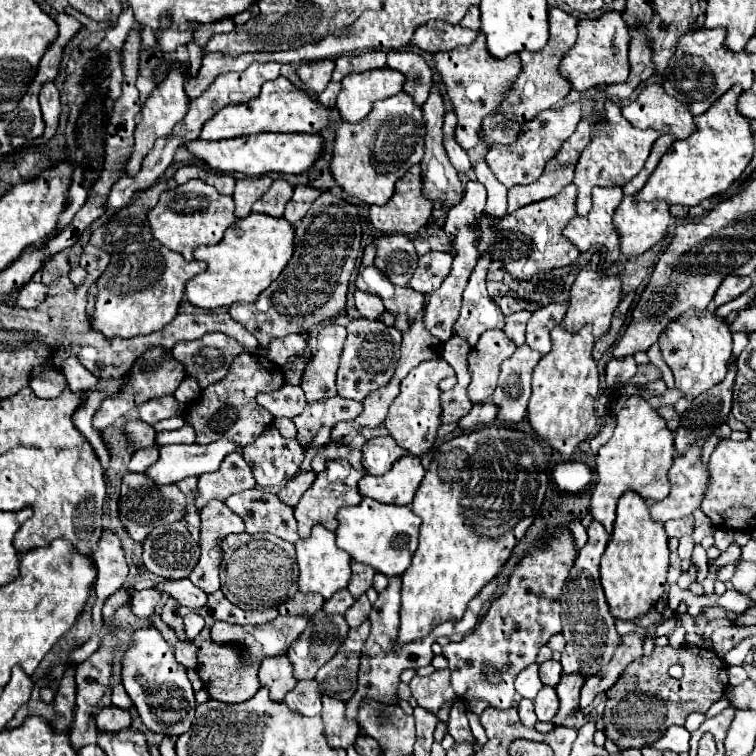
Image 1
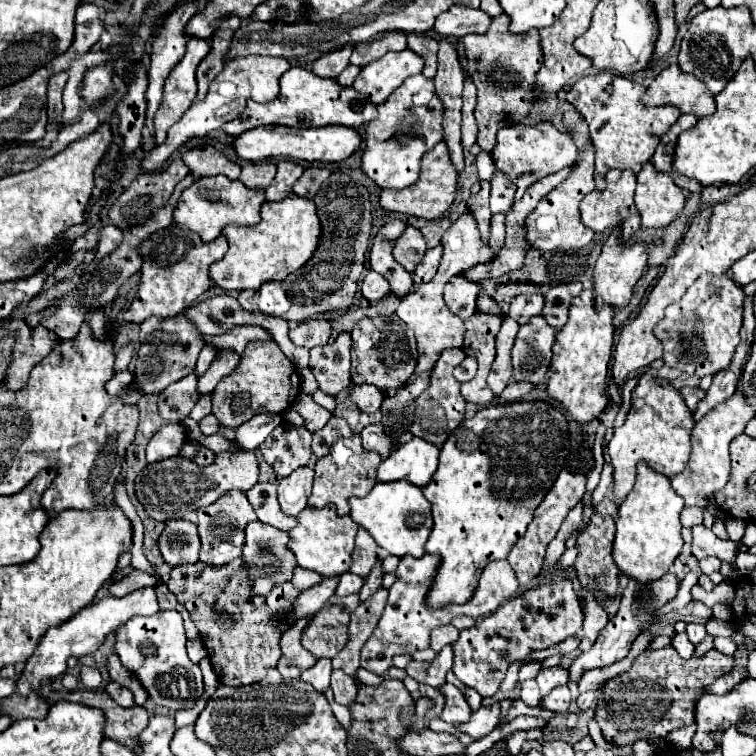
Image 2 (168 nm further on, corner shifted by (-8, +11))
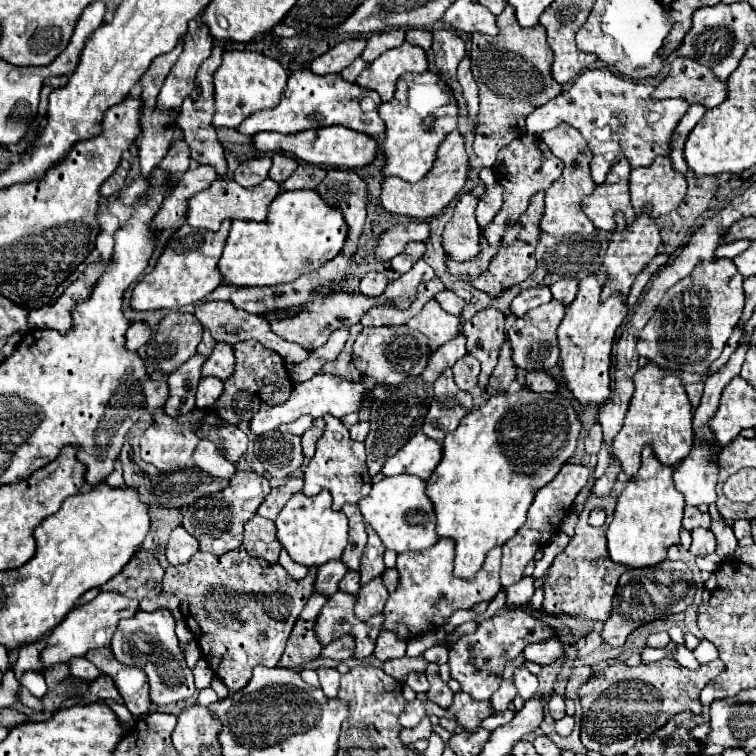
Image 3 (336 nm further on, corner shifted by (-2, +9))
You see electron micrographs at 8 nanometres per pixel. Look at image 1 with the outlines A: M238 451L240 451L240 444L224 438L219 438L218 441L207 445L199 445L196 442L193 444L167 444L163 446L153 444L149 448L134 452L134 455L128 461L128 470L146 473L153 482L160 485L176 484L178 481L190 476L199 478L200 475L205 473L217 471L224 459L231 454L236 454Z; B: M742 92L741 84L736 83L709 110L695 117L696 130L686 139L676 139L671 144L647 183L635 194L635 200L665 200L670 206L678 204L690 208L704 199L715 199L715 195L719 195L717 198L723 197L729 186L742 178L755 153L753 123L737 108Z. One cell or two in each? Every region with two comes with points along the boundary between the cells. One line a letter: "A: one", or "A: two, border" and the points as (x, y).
A: two, border (160, 446), (158, 458), (145, 472)
B: one

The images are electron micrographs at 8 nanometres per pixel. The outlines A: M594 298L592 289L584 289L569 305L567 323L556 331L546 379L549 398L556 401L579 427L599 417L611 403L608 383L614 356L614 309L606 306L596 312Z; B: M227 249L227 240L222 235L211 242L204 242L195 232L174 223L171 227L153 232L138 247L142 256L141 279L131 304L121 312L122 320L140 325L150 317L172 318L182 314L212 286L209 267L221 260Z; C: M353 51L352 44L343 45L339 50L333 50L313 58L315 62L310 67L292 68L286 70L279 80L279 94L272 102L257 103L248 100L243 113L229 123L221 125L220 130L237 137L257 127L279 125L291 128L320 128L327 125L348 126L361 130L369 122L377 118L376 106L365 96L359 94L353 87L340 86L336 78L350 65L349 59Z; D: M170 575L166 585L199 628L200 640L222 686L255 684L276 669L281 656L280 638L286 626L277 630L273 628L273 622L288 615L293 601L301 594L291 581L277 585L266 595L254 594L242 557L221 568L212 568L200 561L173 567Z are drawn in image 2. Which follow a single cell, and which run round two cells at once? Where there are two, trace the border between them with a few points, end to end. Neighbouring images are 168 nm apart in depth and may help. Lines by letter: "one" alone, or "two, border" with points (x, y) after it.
A: one
B: one
C: two, border (310, 67), (313, 72), (321, 77), (335, 79)
D: one

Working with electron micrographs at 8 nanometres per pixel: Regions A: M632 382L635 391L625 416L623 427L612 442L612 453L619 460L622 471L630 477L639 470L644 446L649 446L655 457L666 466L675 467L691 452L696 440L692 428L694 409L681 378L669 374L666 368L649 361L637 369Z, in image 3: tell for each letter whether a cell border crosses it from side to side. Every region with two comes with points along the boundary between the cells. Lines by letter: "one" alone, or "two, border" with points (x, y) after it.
A: one

